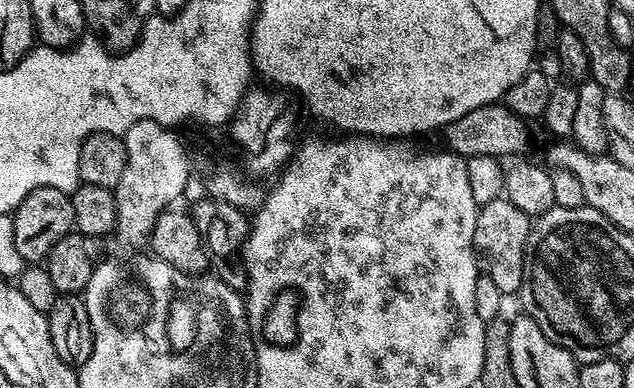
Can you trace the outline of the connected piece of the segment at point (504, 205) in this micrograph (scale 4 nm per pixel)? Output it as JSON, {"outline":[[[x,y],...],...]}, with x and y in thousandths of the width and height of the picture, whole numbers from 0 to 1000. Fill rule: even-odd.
{"outline":[[[793,508],[773,518],[751,546],[748,631],[756,686],[762,706],[779,724],[795,765],[812,763],[826,722],[826,644],[833,603],[839,595],[841,567],[823,539]]]}

